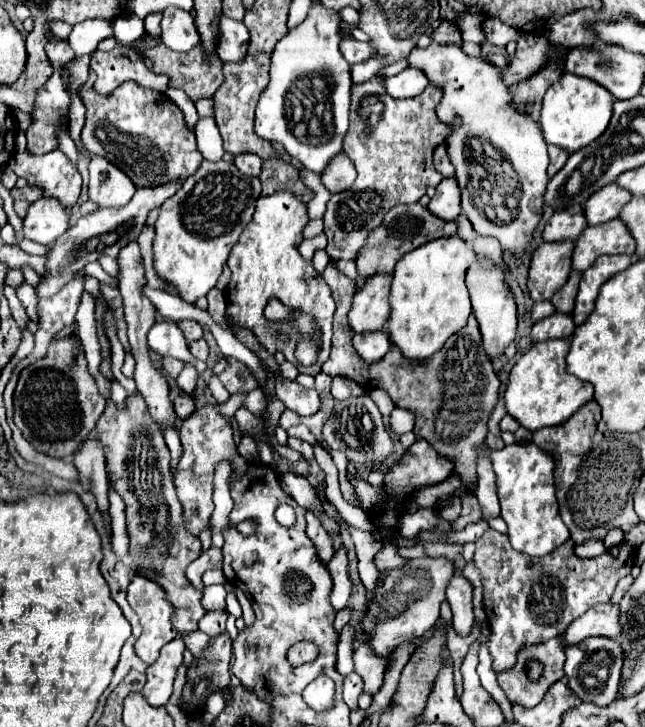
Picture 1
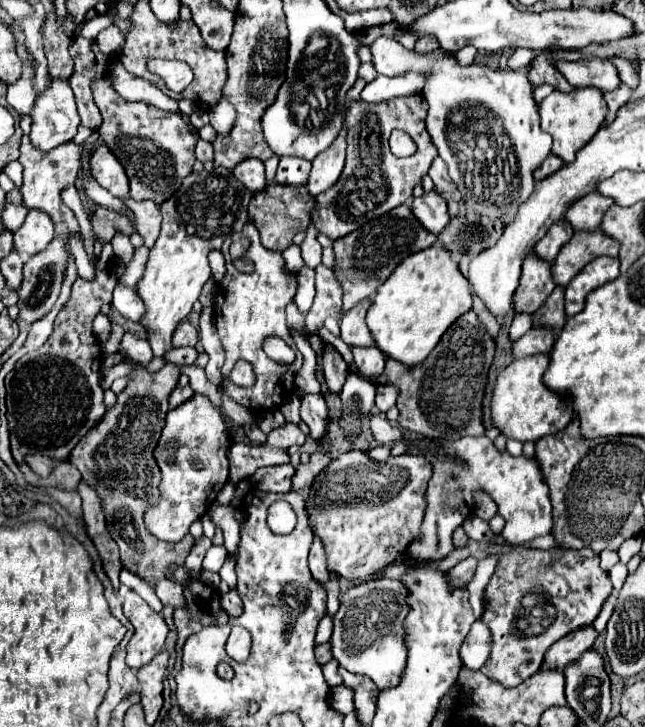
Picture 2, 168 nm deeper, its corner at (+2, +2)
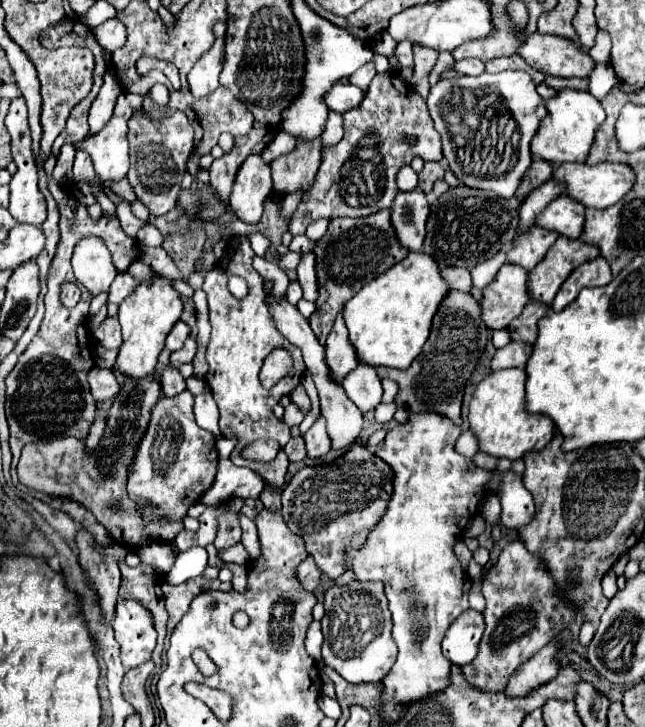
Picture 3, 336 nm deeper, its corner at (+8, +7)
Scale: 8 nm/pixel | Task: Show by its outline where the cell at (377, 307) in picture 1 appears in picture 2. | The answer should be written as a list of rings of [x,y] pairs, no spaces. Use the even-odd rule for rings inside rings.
[[[370,300],[360,302],[350,312],[346,312],[340,320],[340,338],[350,348],[354,348],[354,346],[372,346],[372,334],[366,328],[366,322],[364,322],[368,306],[370,306]]]

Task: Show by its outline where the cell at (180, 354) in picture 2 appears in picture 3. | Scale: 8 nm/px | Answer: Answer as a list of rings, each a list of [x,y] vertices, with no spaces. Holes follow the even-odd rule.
[[[164,348],[158,357],[155,368],[166,397],[174,397],[186,389],[185,379],[179,370],[169,367],[170,351]]]

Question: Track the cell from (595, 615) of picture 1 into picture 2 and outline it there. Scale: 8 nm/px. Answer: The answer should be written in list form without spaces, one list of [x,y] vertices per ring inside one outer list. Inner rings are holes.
[[[592,626],[568,634],[566,638],[562,638],[562,640],[554,642],[554,646],[550,646],[550,650],[544,654],[544,662],[540,668],[542,670],[564,670],[566,666],[578,662],[582,652],[592,646],[596,636],[598,634]]]

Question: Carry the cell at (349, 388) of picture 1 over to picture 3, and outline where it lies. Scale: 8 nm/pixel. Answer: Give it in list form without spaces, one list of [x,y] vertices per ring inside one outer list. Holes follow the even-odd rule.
[[[390,209],[372,213],[368,217],[360,217],[360,219],[342,217],[342,219],[330,221],[328,233],[318,241],[318,247],[316,247],[320,309],[316,303],[314,315],[308,319],[312,331],[316,333],[316,337],[322,345],[332,329],[336,315],[344,309],[346,301],[350,301],[362,285],[370,283],[380,273],[388,271],[392,265],[402,261],[406,255],[408,255],[408,249],[400,245],[396,233],[394,233],[394,227],[390,223]]]

